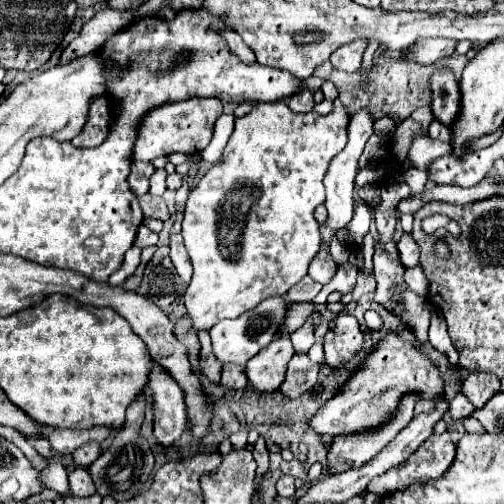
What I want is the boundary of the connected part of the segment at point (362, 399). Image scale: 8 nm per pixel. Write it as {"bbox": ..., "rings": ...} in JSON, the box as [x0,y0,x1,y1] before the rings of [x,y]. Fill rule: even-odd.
{"bbox":[310,336,442,434],"rings":[[[388,336],[378,342],[376,350],[368,356],[368,360],[360,366],[360,370],[344,384],[342,392],[326,402],[314,418],[310,426],[320,434],[342,434],[342,432],[358,432],[362,428],[376,428],[382,418],[394,412],[398,404],[398,396],[402,392],[422,392],[422,398],[436,396],[442,390],[442,378],[438,368],[420,352],[418,346],[404,342],[402,338]],[[368,374],[372,374],[368,378]]]}

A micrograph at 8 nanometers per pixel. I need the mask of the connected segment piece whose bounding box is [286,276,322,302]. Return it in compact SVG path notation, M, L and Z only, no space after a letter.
M304 276L294 288L290 288L290 292L286 294L286 298L302 302L304 298L314 298L320 290L322 290L322 284L314 282L310 276Z

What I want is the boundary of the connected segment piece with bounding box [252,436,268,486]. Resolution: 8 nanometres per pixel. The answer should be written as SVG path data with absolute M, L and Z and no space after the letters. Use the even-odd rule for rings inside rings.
M262 436L256 440L252 454L254 454L254 460L258 462L258 486L260 486L262 474L266 474L266 470L268 470L268 450L266 450L266 442Z

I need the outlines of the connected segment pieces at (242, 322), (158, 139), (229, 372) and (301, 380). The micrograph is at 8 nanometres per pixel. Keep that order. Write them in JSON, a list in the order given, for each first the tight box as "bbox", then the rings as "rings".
[{"bbox":[212,298,286,366],"rings":[[[270,298],[252,308],[250,312],[244,312],[240,318],[234,320],[222,320],[212,330],[212,350],[214,356],[222,364],[238,364],[246,366],[246,362],[264,346],[268,346],[274,340],[274,332],[278,332],[278,324],[282,324],[282,312],[286,312],[286,298]]]},{"bbox":[134,98,222,162],"rings":[[[214,98],[200,100],[182,100],[178,104],[164,104],[162,108],[154,108],[146,120],[140,124],[138,140],[134,146],[134,160],[152,162],[158,156],[170,156],[174,152],[182,154],[198,154],[202,152],[214,132],[214,122],[222,116],[222,102]]]},{"bbox":[220,368,248,390],"rings":[[[222,368],[222,380],[220,384],[224,388],[232,388],[232,390],[244,390],[248,384],[248,378],[244,374],[242,368]]]},{"bbox":[280,354,320,398],"rings":[[[294,354],[290,364],[288,364],[286,378],[284,378],[282,386],[280,386],[282,396],[298,398],[304,392],[308,392],[316,384],[318,370],[320,370],[320,366],[312,364],[306,354]]]}]

